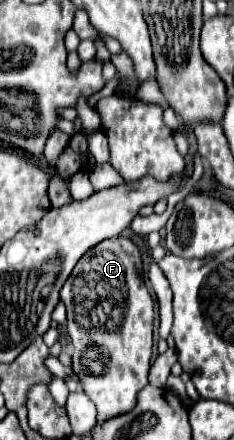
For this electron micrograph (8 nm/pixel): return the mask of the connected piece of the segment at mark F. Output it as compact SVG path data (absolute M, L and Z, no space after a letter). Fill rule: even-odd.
M119 236L89 250L61 288L61 300L67 306L65 326L73 340L71 370L81 390L97 406L97 424L131 412L137 394L147 386L153 334L153 300L143 282L137 246ZM77 298L85 298L85 322L81 326L73 322Z

